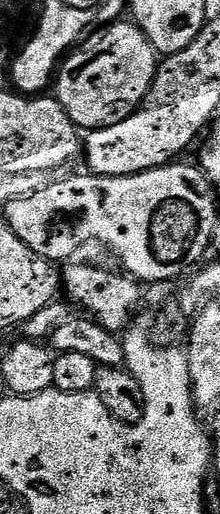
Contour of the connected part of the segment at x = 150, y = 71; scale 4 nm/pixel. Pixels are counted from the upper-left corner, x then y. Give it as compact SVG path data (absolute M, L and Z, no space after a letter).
M113 22L113 27L97 43L82 48L77 55L69 54L55 76L55 99L66 109L70 121L85 132L118 125L130 117L156 80L158 52L135 22L122 22Z

